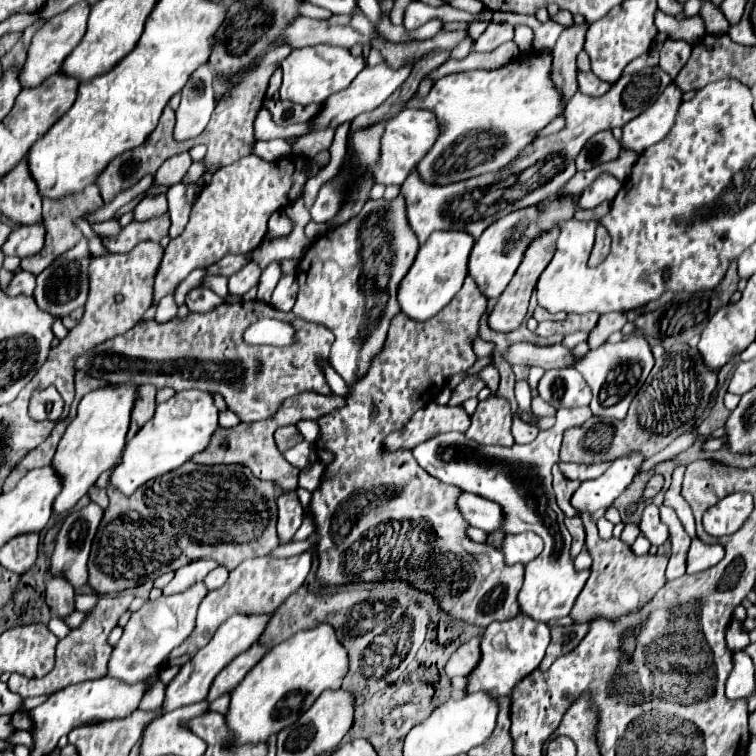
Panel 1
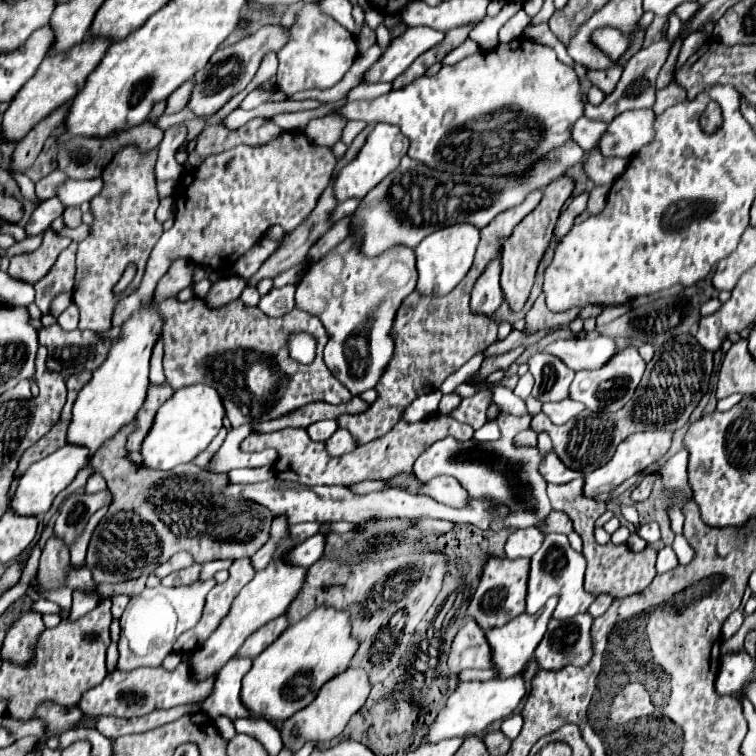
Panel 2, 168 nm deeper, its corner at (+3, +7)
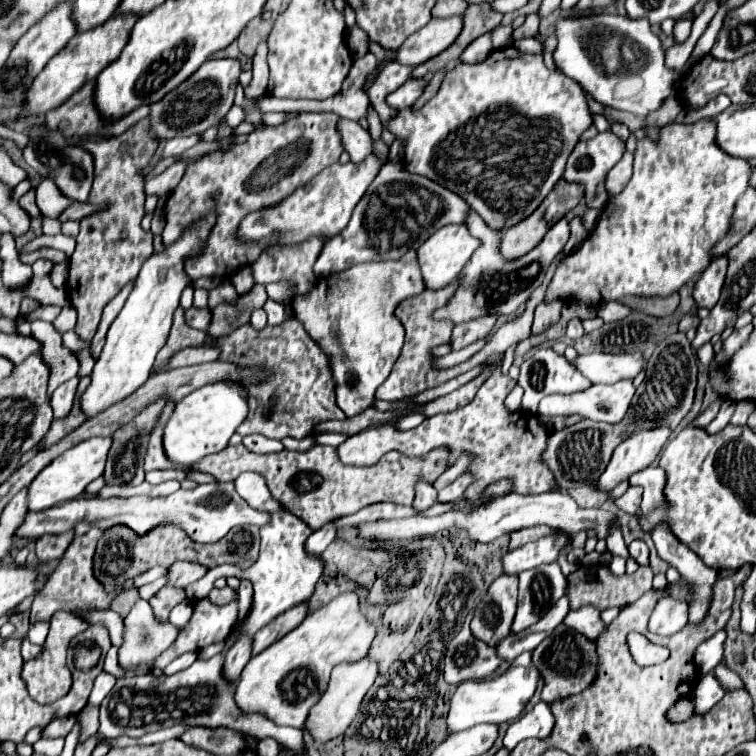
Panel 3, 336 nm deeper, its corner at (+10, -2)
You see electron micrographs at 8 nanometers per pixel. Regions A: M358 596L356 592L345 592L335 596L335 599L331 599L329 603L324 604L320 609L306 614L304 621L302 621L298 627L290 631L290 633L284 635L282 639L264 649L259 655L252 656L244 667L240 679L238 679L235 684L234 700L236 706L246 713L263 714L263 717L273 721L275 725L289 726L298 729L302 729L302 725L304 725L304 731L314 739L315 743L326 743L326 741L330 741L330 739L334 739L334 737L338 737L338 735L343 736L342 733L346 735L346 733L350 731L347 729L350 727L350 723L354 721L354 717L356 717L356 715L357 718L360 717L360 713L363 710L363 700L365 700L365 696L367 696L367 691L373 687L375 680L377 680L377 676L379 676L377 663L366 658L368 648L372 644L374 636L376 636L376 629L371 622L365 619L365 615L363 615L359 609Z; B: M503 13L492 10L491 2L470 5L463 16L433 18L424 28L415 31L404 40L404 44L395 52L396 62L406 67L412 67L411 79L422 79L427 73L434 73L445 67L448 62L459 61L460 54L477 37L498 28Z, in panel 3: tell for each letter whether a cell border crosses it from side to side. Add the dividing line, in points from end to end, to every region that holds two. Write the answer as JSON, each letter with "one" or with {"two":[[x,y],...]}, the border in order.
{"A":{"two":[[365,658],[351,662],[340,662],[330,672],[327,687],[307,712],[304,724]]},"B":{"two":[[463,16],[462,27],[452,43],[434,57],[413,68]]}}

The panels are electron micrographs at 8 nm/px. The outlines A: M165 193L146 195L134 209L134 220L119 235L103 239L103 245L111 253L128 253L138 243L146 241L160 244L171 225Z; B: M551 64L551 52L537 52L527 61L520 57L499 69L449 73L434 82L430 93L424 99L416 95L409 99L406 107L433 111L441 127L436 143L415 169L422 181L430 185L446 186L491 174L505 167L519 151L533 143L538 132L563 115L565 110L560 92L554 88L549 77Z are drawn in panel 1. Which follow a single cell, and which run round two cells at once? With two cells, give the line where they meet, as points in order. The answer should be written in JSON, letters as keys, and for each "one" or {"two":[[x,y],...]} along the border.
{"A":{"two":[[167,214],[153,216],[145,220],[134,220]]},"B":"one"}

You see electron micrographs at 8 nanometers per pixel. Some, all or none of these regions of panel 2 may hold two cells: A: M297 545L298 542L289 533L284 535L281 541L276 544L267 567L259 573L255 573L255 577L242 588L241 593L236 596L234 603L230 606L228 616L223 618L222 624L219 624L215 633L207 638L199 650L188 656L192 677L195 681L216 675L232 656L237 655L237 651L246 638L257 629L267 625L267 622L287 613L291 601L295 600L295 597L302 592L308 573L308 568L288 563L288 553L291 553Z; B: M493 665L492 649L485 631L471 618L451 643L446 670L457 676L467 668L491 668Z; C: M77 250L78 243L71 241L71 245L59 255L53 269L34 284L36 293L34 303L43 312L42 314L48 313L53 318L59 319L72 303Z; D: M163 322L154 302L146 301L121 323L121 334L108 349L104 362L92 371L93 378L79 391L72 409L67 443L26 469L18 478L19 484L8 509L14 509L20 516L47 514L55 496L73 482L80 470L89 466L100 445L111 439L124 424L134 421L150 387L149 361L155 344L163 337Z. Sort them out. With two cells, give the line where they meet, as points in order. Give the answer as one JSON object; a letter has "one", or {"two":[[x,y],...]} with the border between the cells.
{"A":"one","B":"one","C":{"two":[[71,291],[67,290],[59,293],[50,302],[48,312]]},"D":{"two":[[67,443],[79,443],[85,446],[91,455]]}}

